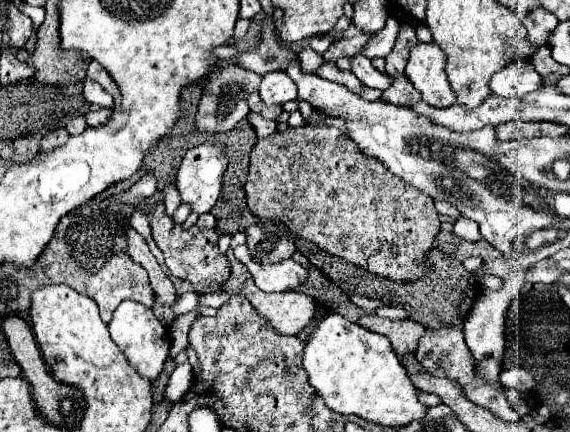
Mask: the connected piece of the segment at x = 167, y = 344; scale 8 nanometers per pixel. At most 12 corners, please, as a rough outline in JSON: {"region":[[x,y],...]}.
{"region":[[123,300],[109,332],[137,372],[155,380],[169,330],[153,310]]}

